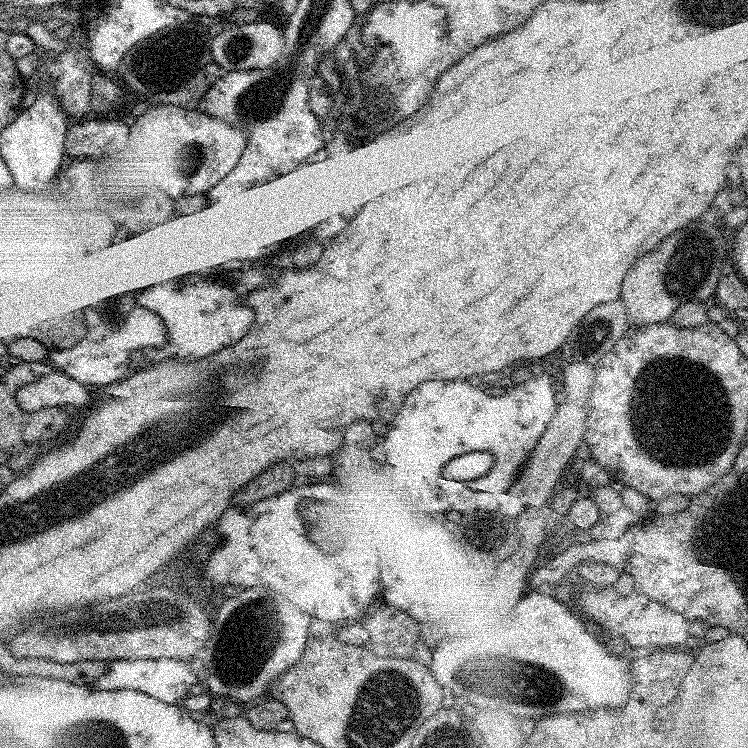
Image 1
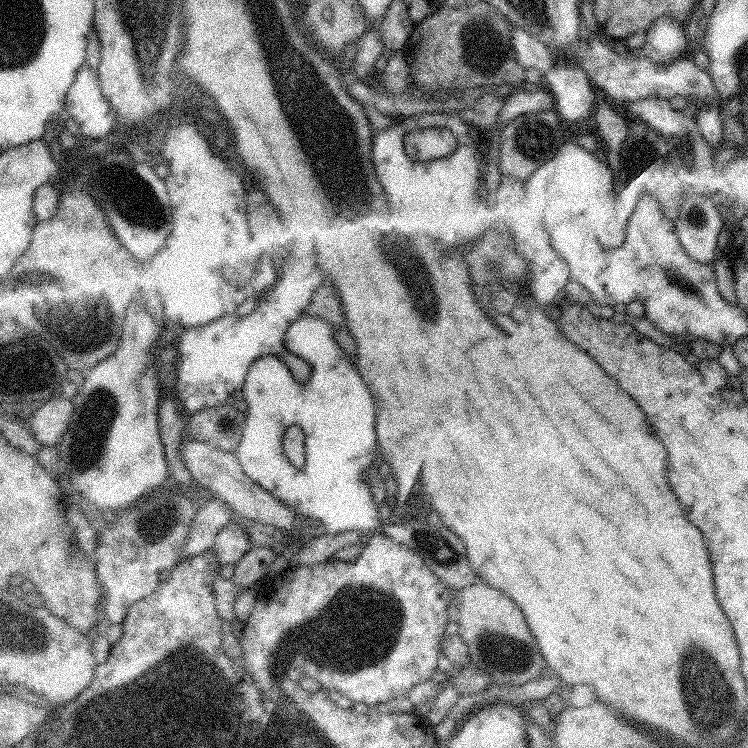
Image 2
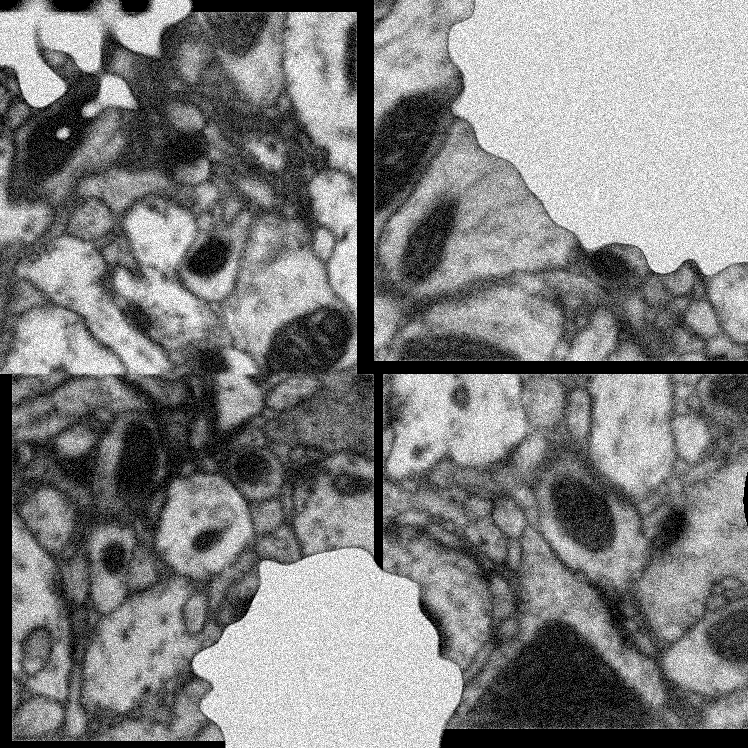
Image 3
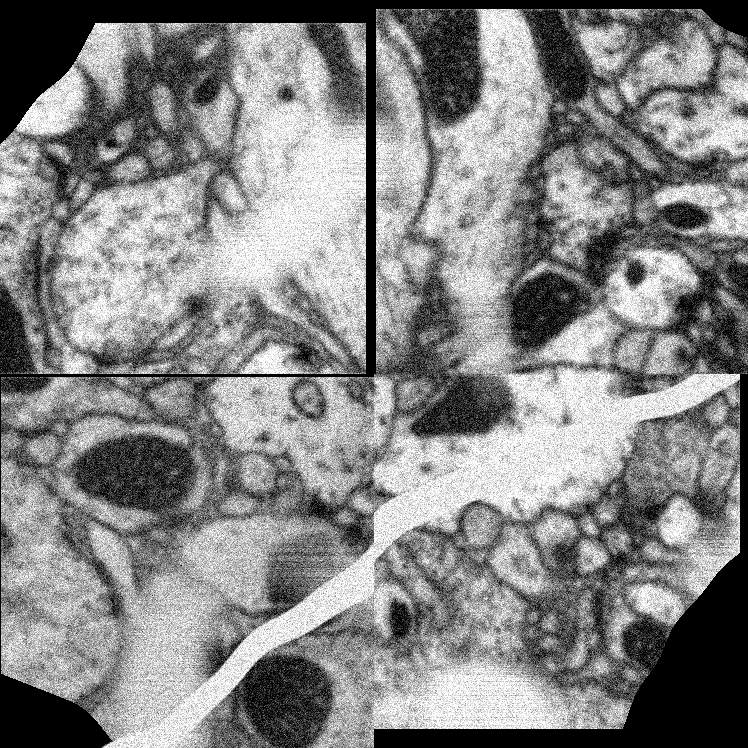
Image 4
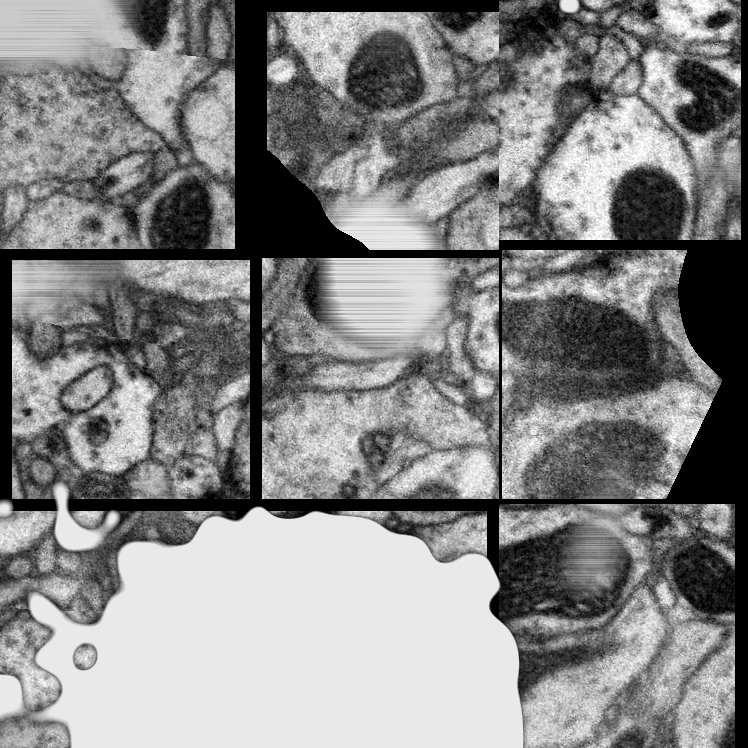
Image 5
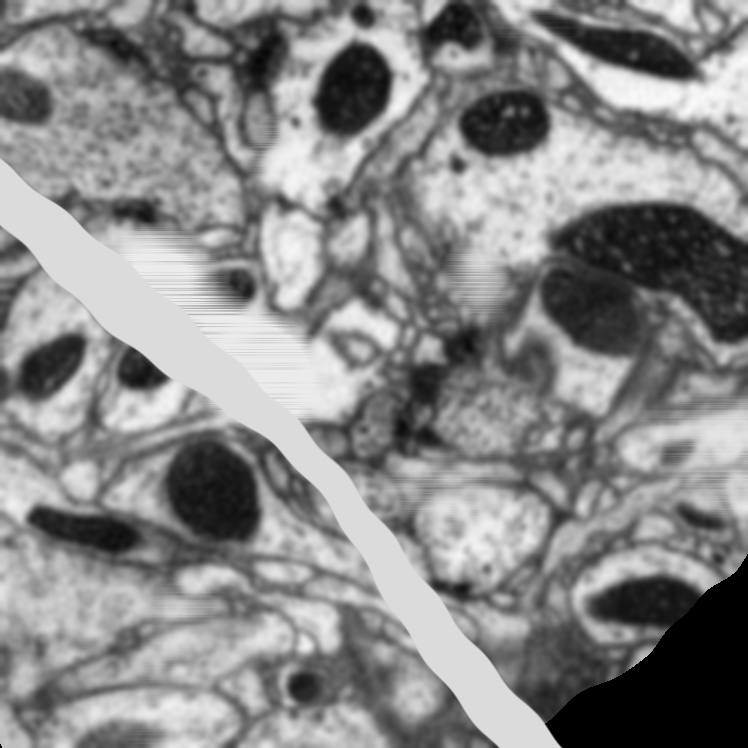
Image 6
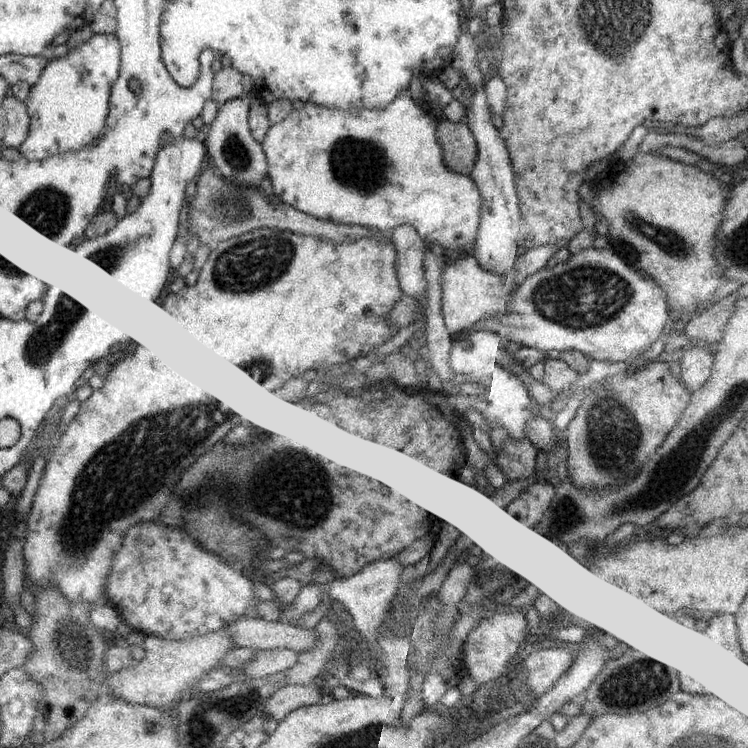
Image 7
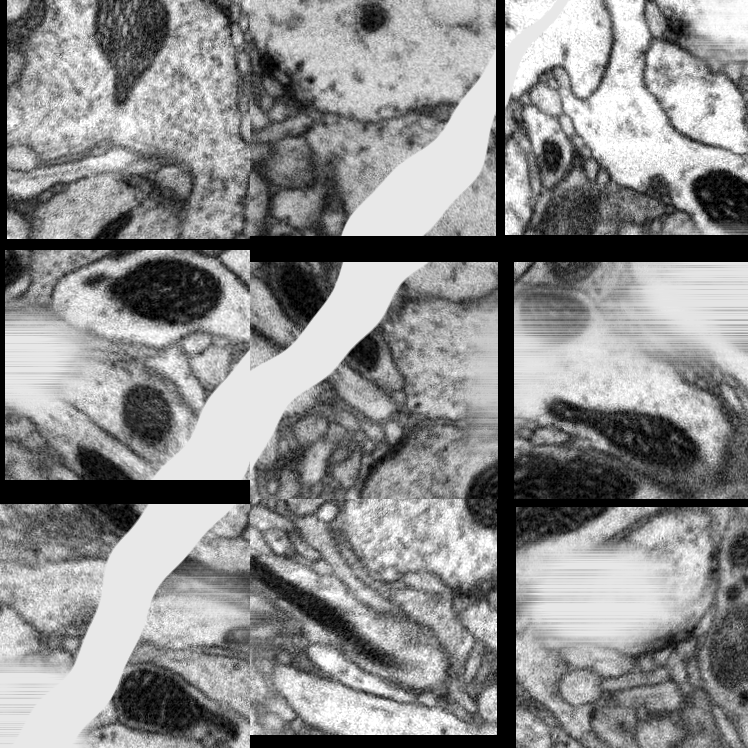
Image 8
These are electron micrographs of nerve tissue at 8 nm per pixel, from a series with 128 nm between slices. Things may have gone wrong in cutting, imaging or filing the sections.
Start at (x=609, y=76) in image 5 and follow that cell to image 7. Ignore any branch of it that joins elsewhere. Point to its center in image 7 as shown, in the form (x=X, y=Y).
(x=227, y=85)

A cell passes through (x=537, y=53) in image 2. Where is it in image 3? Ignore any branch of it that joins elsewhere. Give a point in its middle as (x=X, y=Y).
(x=291, y=391)

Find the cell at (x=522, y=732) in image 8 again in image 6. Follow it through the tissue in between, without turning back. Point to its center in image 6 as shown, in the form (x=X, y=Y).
(x=657, y=526)

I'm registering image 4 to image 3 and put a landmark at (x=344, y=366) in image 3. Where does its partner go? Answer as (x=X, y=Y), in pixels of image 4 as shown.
(x=234, y=709)

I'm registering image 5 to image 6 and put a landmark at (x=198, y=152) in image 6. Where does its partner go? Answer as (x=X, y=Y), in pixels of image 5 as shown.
(x=79, y=94)

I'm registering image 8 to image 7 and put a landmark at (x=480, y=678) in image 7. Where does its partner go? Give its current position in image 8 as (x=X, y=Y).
(x=298, y=664)

